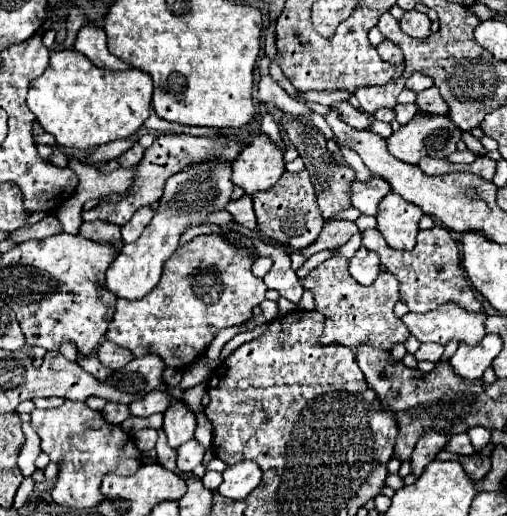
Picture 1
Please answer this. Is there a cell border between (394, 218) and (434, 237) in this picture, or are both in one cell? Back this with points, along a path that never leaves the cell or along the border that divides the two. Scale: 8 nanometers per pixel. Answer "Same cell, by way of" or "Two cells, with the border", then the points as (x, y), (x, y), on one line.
Two cells, with the border (376, 229), (379, 230), (387, 244), (392, 249), (398, 251), (412, 250), (415, 247), (417, 234), (420, 229)

